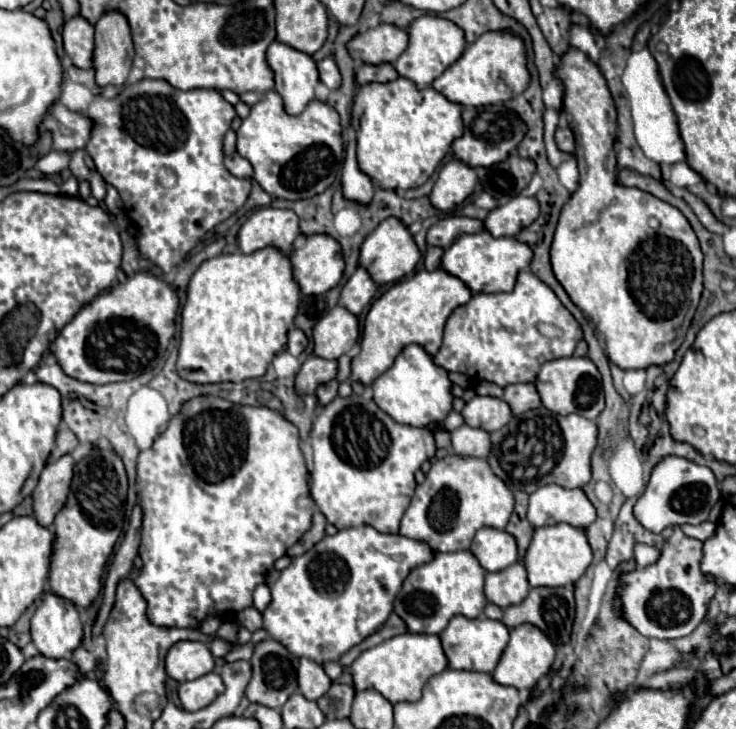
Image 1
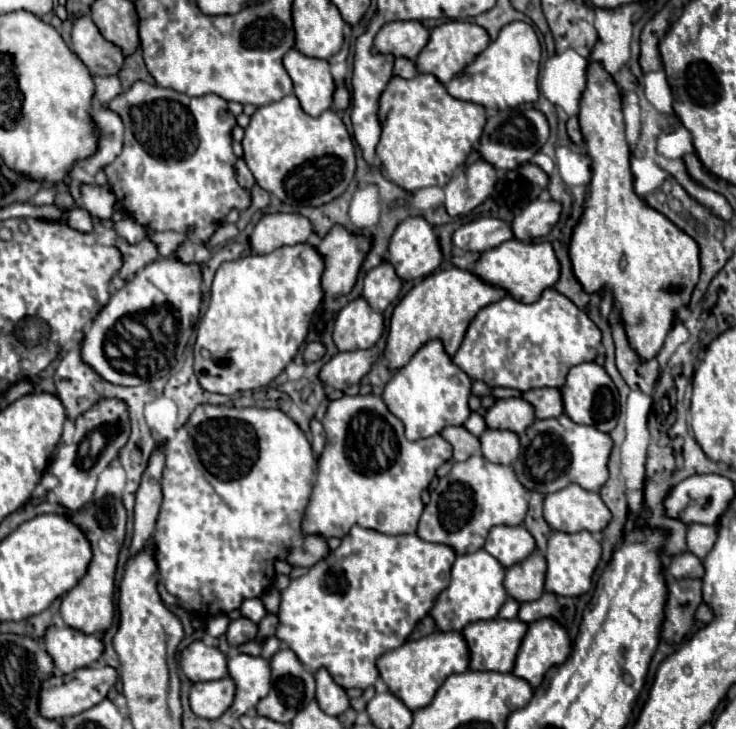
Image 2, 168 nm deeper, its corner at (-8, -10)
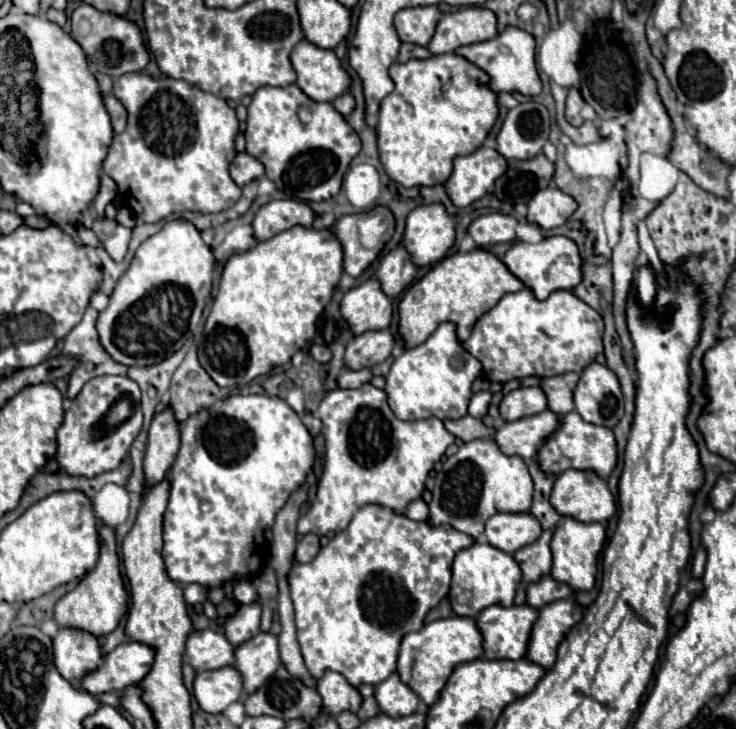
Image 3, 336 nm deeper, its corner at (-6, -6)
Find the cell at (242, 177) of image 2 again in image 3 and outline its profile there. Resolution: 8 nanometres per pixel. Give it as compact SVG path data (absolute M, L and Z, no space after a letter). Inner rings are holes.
M245 151L245 153L239 153L239 155L233 159L233 163L231 163L231 177L233 177L233 181L235 181L237 185L241 185L241 187L247 185L249 181L261 177L263 173L265 173L263 163L261 163L257 157L249 155L247 151Z

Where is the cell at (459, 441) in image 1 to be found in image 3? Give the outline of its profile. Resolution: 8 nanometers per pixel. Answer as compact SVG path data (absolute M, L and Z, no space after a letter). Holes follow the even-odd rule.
M545 409L519 421L503 423L495 433L495 441L505 455L519 455L523 459L531 459L539 453L545 439L553 435L559 427L561 415Z

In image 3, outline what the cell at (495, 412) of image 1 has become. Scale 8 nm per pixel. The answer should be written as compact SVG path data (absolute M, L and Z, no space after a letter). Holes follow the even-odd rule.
M519 387L507 393L499 405L503 421L517 421L521 417L537 415L547 409L547 395L541 387Z

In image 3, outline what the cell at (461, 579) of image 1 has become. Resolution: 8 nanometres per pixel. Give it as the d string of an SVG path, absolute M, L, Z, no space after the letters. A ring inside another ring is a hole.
M477 541L473 547L459 551L455 557L453 581L451 581L451 593L449 593L451 607L455 615L461 615L461 617L477 617L485 607L493 603L511 607L521 579L523 579L521 567L511 553L505 553L489 545L487 541Z

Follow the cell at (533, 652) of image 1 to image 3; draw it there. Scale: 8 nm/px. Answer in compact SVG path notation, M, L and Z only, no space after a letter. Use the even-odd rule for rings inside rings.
M559 599L557 603L549 603L549 607L543 607L531 631L527 659L545 669L551 669L557 659L559 643L581 619L583 607L575 603L575 599Z

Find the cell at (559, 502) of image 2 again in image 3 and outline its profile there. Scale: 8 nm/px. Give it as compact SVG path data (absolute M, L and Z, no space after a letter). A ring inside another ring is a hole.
M579 469L563 471L557 477L555 487L553 487L553 495L551 495L551 503L561 515L575 517L585 523L591 523L591 521L605 523L617 511L617 503L615 503L615 497L609 489L609 485L607 485L607 479L599 477L595 471L579 471Z

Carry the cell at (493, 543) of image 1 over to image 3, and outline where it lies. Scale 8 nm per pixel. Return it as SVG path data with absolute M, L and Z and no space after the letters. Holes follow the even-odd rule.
M497 513L485 523L487 541L505 551L515 553L517 549L533 543L541 535L541 523L529 513Z

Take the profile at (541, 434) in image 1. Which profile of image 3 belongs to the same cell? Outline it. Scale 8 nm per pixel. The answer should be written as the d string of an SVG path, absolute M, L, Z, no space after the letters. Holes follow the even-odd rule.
M577 411L563 415L563 423L557 433L553 433L541 451L537 453L543 471L549 473L563 473L567 469L593 469L601 477L609 477L617 465L617 443L615 435L607 427L597 427L593 423L585 423Z

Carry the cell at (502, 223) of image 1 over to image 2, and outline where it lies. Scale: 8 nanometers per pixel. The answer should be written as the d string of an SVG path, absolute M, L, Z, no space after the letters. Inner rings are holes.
M535 199L511 221L511 231L519 241L539 239L553 229L553 225L559 221L559 215L561 215L559 203Z

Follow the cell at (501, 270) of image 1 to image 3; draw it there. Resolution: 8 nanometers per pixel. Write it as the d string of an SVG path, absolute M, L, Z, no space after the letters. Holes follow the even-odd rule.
M547 237L541 243L517 243L505 255L503 263L517 275L529 289L533 289L537 299L547 299L553 291L573 289L583 281L581 265L583 259L579 255L577 245L567 237Z

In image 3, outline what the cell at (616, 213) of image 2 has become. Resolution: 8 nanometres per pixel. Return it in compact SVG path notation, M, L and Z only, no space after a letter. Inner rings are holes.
M637 267L635 275L635 289L637 289L637 301L643 307L649 307L657 293L657 283L651 267Z

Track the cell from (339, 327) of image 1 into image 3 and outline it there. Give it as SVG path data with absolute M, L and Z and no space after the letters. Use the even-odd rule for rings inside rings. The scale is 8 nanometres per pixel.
M369 279L349 289L341 301L341 313L347 319L353 335L369 329L385 329L393 319L393 303L383 293L377 279Z

